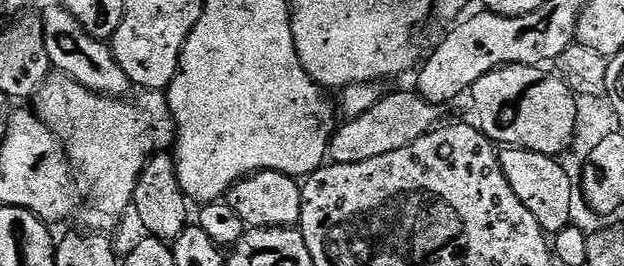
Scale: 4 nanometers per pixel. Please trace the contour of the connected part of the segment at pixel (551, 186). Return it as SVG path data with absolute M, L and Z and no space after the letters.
M511 147L501 152L500 158L502 172L508 185L512 185L512 193L516 193L524 209L528 209L528 213L540 221L543 231L557 233L571 226L576 183L570 180L569 173L558 164L559 160L555 156L536 153L523 147Z

